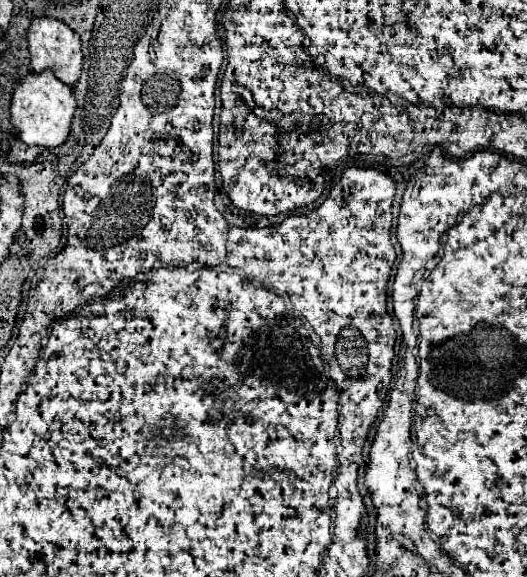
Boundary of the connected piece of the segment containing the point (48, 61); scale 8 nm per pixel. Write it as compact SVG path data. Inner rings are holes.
M32 18L30 30L28 30L28 50L30 50L30 68L32 72L44 72L50 68L60 82L66 86L72 86L78 82L82 74L82 50L80 50L80 38L76 32L72 32L62 20L58 18Z

